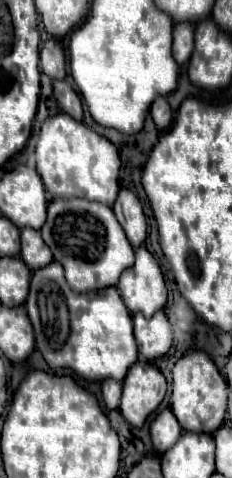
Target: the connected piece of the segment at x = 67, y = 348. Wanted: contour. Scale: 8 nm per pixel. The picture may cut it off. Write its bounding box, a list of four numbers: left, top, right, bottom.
[24,261,138,381]

